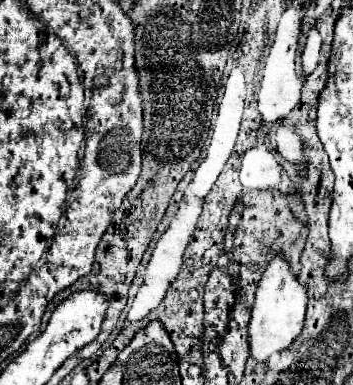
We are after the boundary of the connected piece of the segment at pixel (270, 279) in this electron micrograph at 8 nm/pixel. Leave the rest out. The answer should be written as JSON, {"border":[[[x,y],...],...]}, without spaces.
{"border":[[[277,255],[269,261],[259,285],[253,305],[253,317],[249,323],[249,349],[255,361],[269,361],[279,351],[287,349],[303,329],[303,317],[307,307],[307,287],[299,283],[297,275],[289,267],[285,255]]]}

